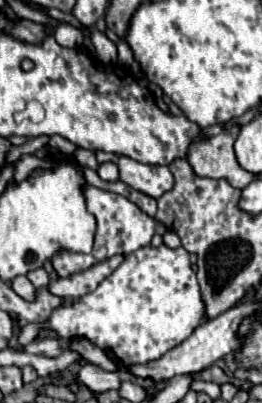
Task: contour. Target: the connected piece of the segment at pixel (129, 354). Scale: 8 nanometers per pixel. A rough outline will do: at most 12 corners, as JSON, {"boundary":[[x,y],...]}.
{"boundary":[[146,245],[42,329],[146,365],[206,319],[184,247]]}

